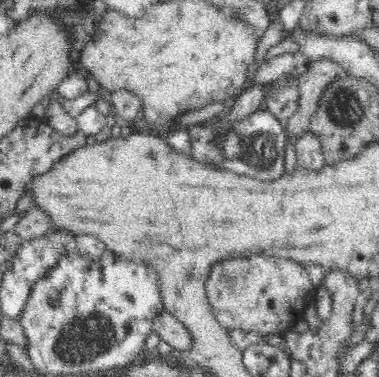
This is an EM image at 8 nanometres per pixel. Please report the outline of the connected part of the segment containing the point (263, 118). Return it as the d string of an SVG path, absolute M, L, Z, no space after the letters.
M264 107L251 115L237 120L231 131L226 133L223 146L217 146L213 140L213 121L203 124L201 127L189 126L186 130L190 137L190 156L201 164L214 163L220 171L233 171L245 178L257 179L261 182L272 183L285 175L285 144L286 132L281 127L275 115Z

